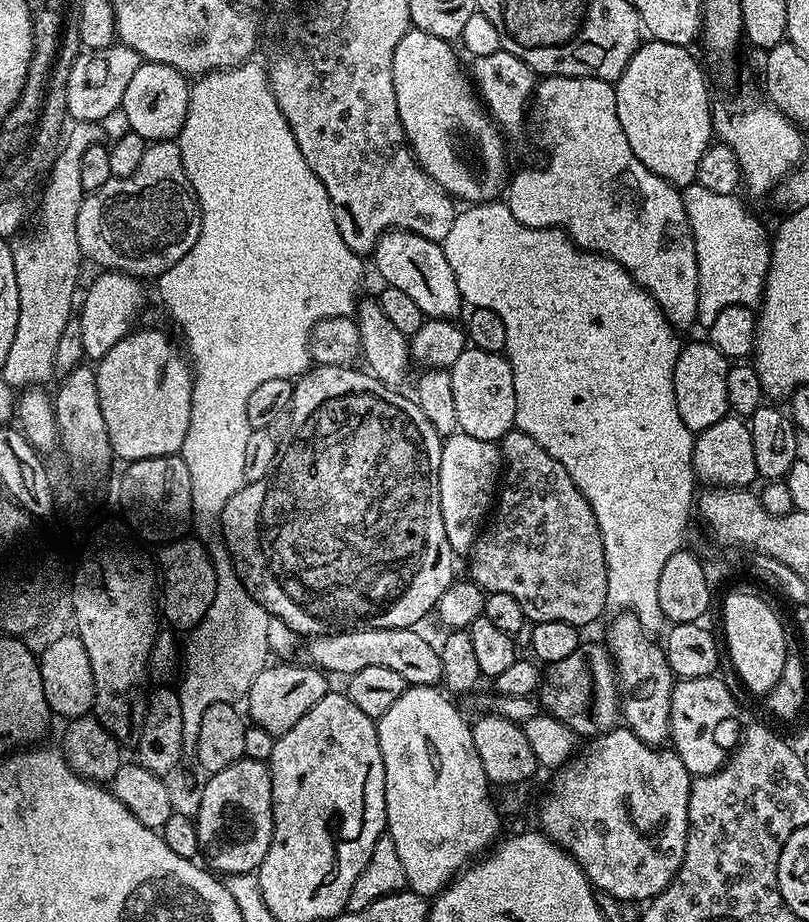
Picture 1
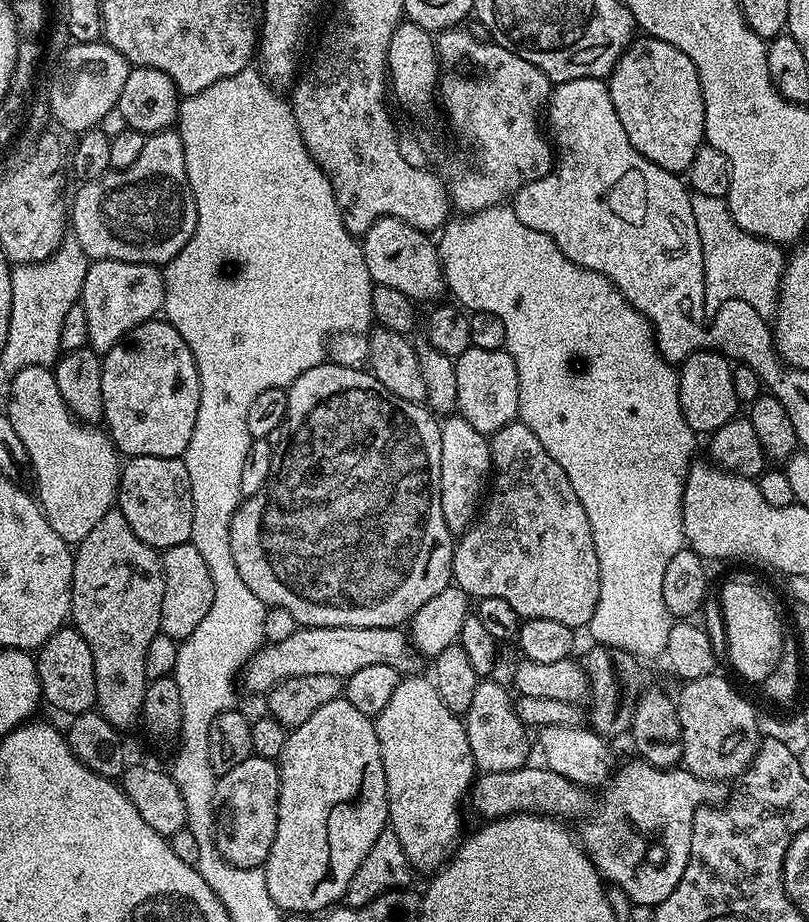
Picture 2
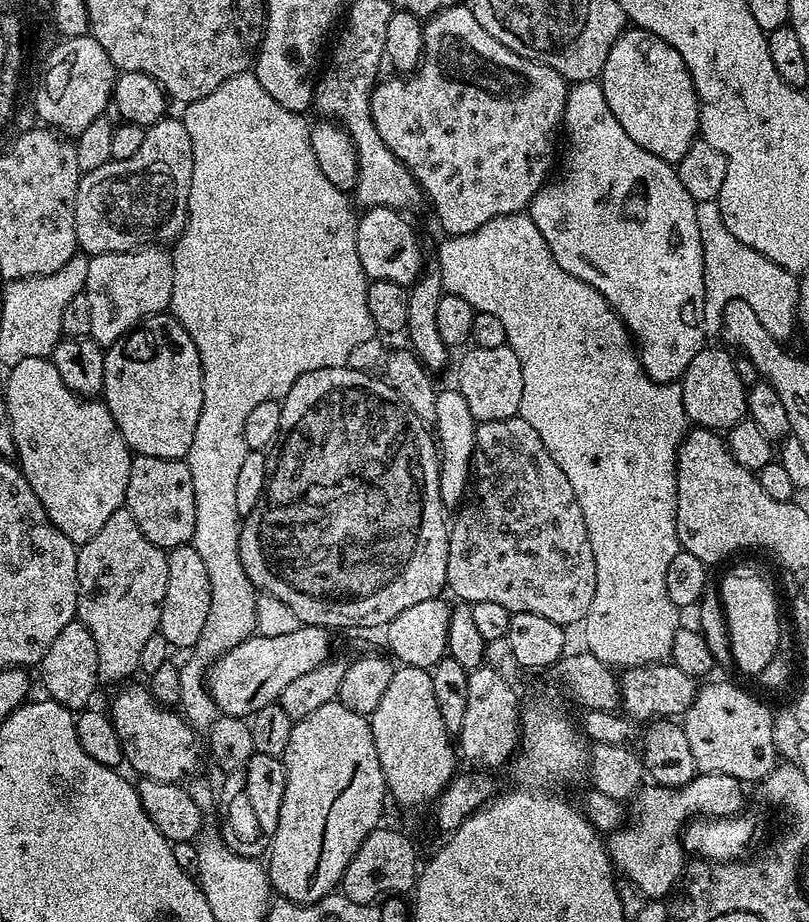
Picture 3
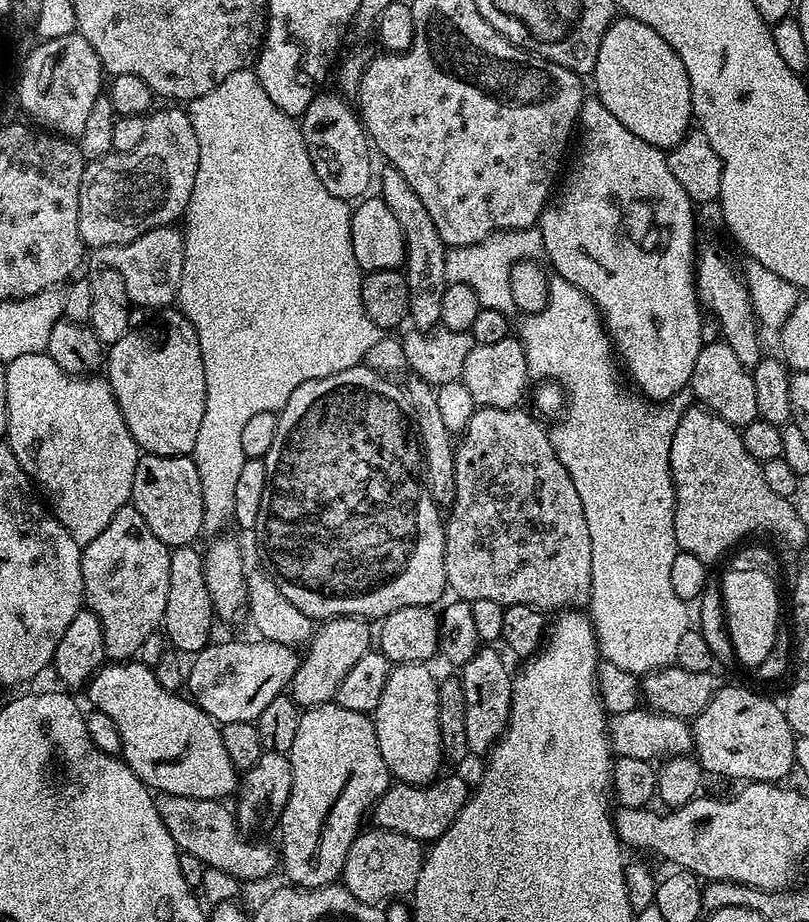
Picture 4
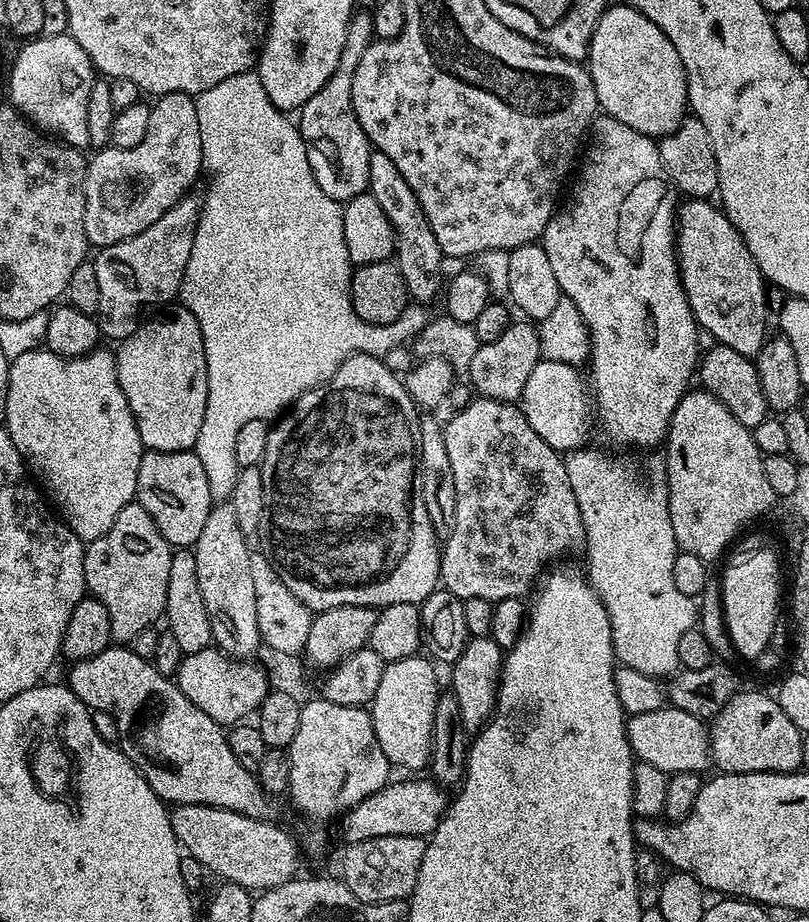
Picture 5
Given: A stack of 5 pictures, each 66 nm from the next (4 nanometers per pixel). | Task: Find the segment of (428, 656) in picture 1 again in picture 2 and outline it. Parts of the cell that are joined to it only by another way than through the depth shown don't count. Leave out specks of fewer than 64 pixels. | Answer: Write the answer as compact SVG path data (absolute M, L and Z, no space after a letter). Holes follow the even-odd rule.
M297 627L290 638L282 642L268 642L252 655L242 669L242 688L248 692L267 694L283 680L299 676L326 674L347 678L354 670L365 666L394 666L401 674L416 674L421 671L422 657L417 652L409 635L400 628L329 628Z

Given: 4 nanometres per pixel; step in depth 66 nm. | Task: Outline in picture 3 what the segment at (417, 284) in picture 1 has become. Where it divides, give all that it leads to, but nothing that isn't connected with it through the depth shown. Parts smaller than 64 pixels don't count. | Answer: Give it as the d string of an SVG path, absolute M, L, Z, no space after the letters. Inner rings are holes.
M370 208L359 213L358 219L356 221L356 241L358 242L358 262L362 262L362 270L364 275L368 277L369 281L373 280L385 280L386 282L398 282L399 284L405 286L411 286L415 280L418 279L422 271L422 263L420 264L420 259L423 258L424 252L420 249L420 240L416 237L416 232L414 229L408 225L407 215L401 214L397 209L394 208Z

